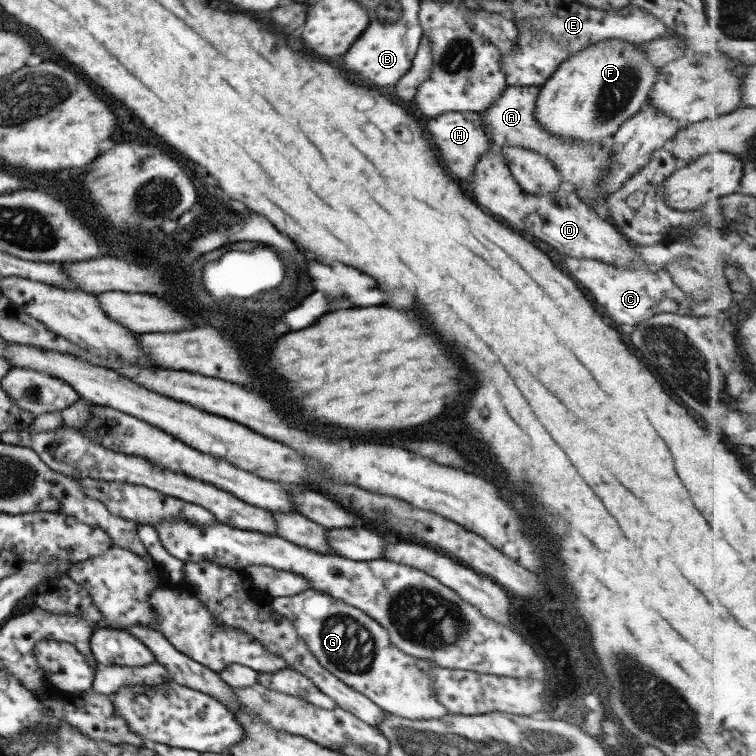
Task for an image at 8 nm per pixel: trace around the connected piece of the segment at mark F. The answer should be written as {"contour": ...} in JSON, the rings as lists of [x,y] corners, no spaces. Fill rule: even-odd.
{"contour":[[[605,38],[572,53],[538,87],[534,118],[549,135],[570,138],[578,144],[610,140],[624,120],[647,103],[648,92],[657,77],[644,50],[633,42]]]}

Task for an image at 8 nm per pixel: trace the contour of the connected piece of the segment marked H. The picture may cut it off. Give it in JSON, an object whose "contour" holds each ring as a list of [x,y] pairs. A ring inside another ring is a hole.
{"contour":[[[471,111],[463,112],[446,112],[437,116],[437,118],[429,118],[425,122],[425,130],[431,136],[431,142],[437,148],[439,160],[443,162],[443,166],[447,168],[449,174],[457,176],[457,178],[469,178],[473,172],[473,164],[477,159],[489,148],[494,145],[483,133],[482,118],[480,113]]]}

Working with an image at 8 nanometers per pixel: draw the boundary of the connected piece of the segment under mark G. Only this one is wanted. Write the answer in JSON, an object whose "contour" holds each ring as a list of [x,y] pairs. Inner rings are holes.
{"contour":[[[311,588],[299,591],[297,594],[272,597],[270,605],[273,611],[291,622],[297,636],[308,646],[307,650],[327,672],[336,676],[355,692],[366,696],[381,710],[411,720],[438,719],[449,714],[432,692],[428,678],[430,661],[403,654],[389,642],[388,632],[361,610]]]}

